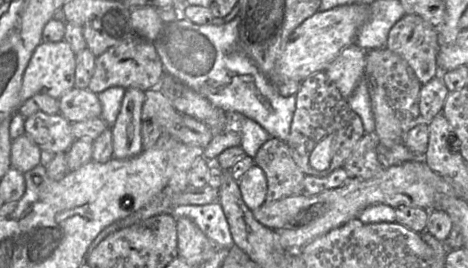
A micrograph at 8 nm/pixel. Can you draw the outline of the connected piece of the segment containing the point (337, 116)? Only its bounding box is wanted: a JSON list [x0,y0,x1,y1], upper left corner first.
[286,71,364,178]

